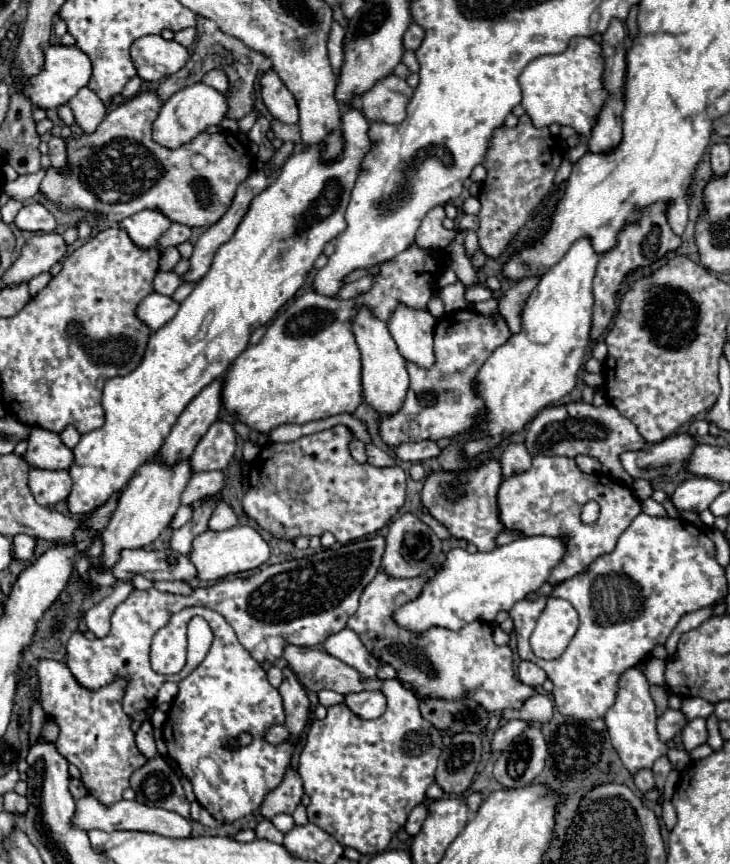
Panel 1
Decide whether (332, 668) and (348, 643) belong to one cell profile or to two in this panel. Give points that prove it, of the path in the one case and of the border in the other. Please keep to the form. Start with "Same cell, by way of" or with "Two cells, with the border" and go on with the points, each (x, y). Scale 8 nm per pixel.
Two cells, with the border (324, 650), (331, 656), (342, 660), (345, 664), (358, 670), (363, 678), (377, 677)

